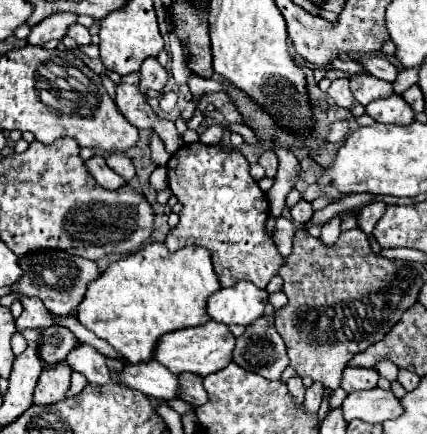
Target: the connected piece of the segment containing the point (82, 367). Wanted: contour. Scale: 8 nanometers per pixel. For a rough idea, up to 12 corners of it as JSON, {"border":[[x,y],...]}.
{"border":[[78,343],[66,363],[88,383],[110,383],[106,357],[88,343]]}

